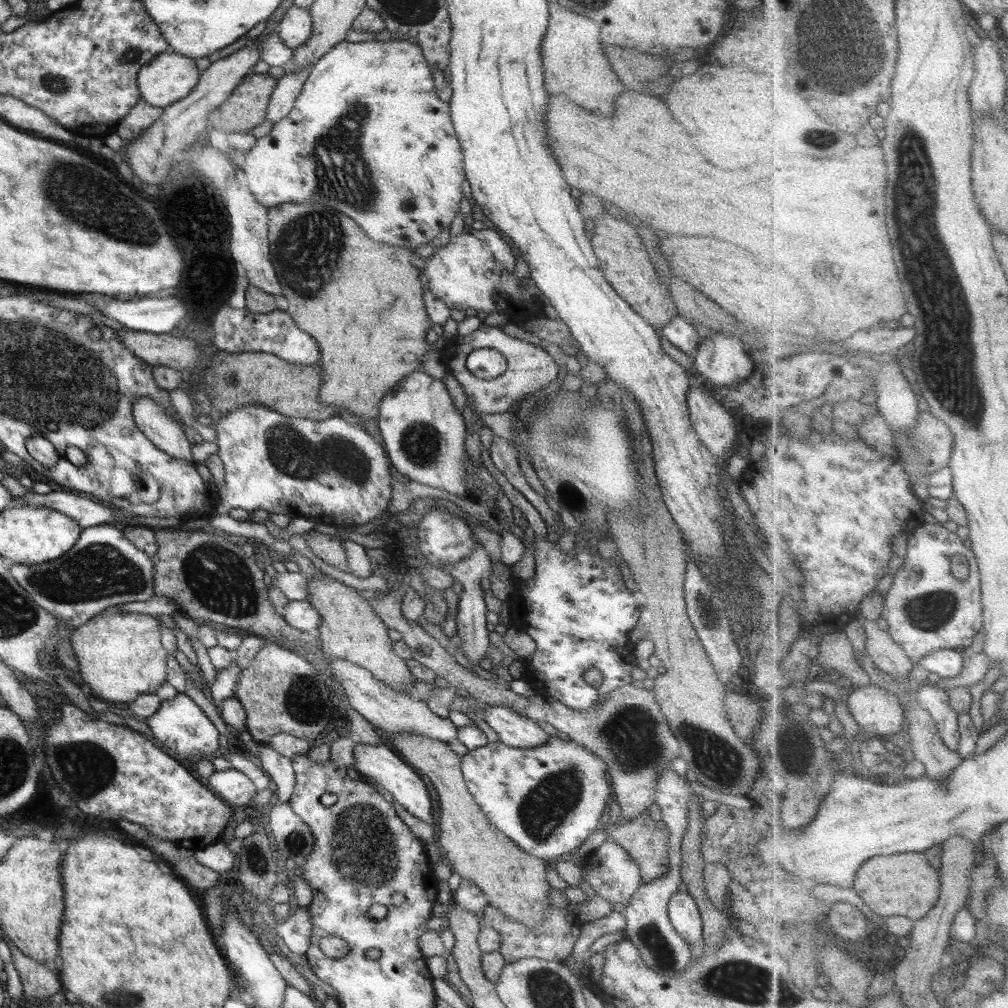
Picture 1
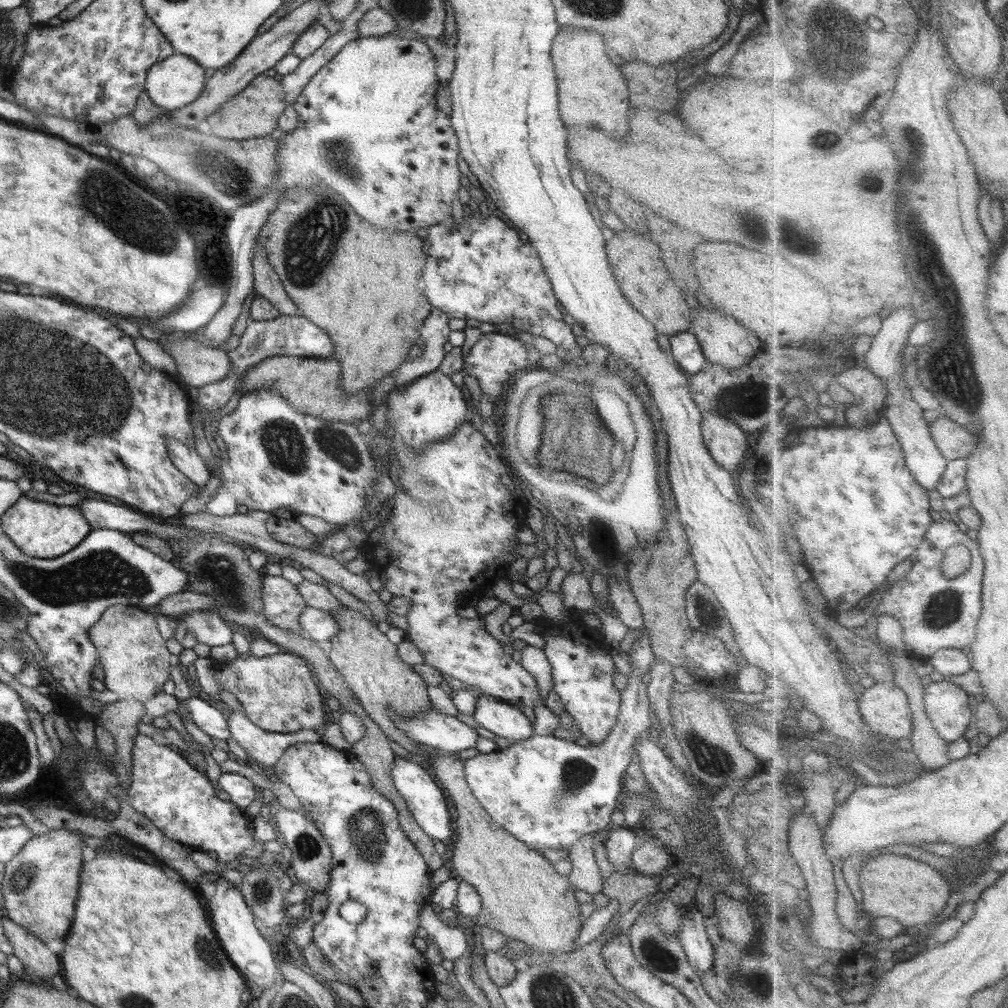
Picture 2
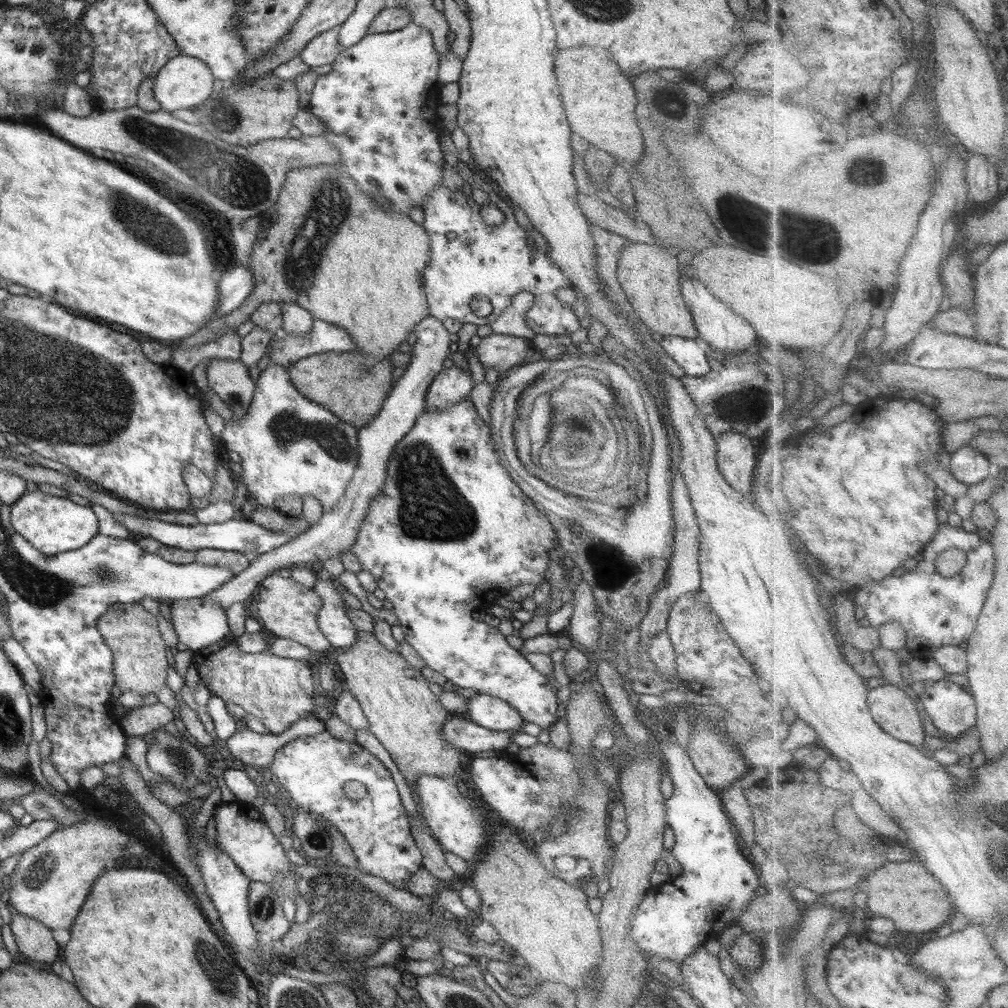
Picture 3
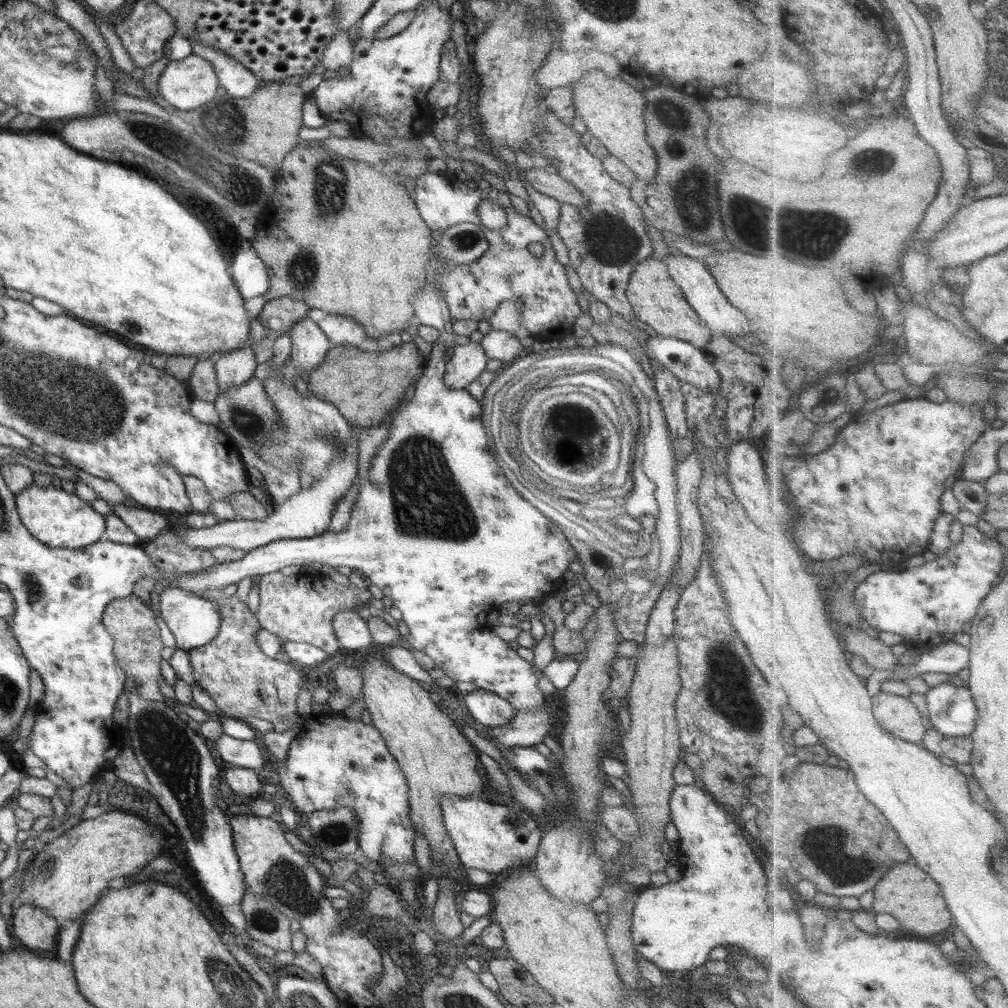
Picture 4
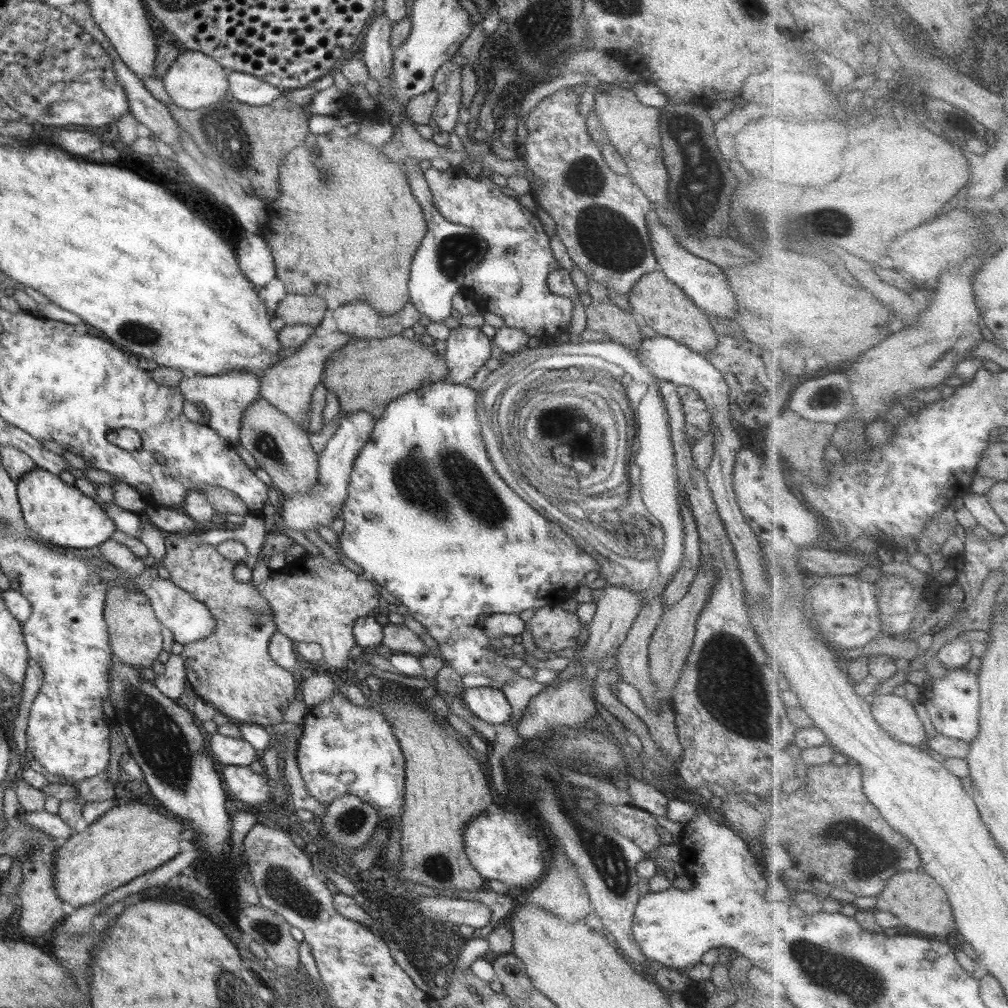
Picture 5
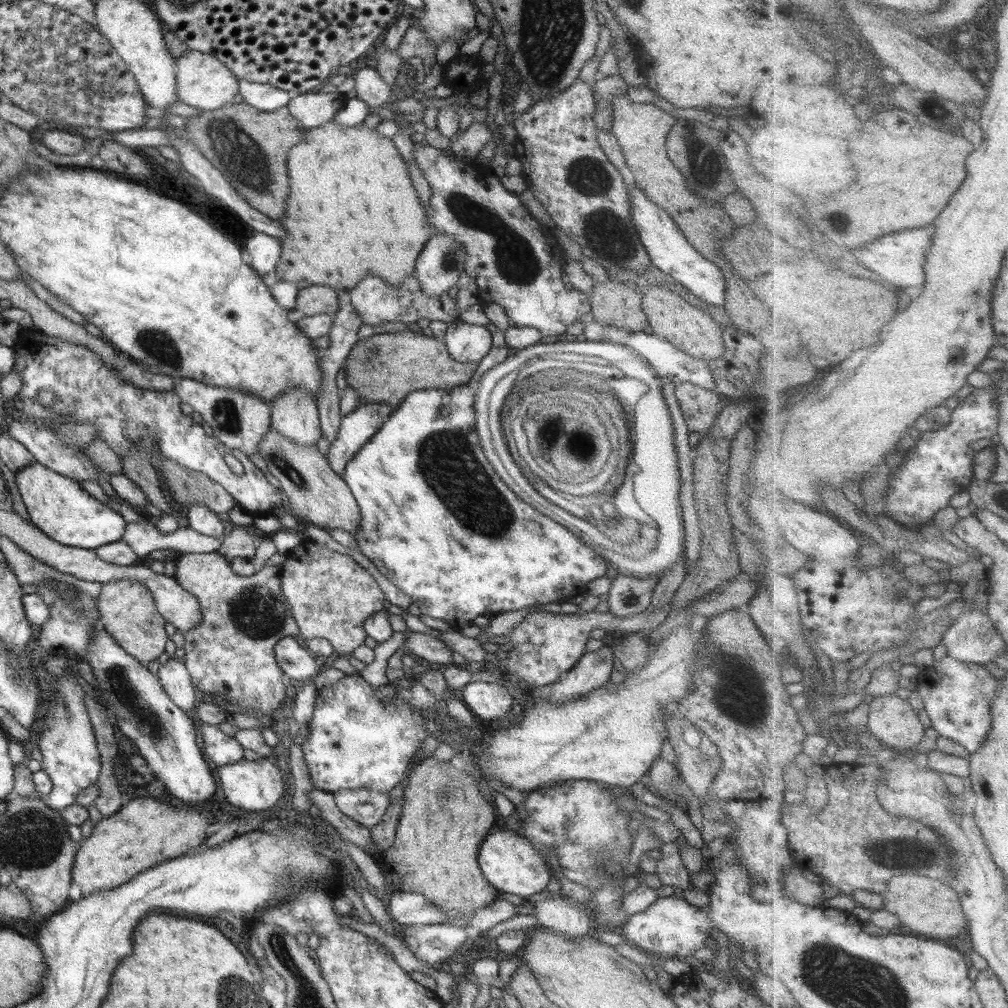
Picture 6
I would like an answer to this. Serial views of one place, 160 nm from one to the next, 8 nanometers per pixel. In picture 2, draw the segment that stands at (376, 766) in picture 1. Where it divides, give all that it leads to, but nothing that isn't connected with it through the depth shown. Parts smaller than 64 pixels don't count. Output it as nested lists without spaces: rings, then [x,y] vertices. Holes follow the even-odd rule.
[[[398,752],[390,767],[390,777],[392,777],[392,783],[394,783],[396,791],[406,801],[407,809],[416,819],[418,826],[421,826],[430,838],[443,842],[449,849],[452,848],[455,836],[454,826],[452,826],[446,798],[433,774],[421,765],[411,762],[411,757],[406,757]]]

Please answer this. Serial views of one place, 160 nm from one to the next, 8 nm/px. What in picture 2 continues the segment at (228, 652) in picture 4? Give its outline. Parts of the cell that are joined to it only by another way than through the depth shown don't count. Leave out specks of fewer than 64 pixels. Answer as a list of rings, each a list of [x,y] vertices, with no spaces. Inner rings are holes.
[[[289,653],[268,657],[242,654],[228,663],[212,660],[212,674],[219,688],[226,688],[242,705],[245,716],[266,732],[288,734],[324,726],[324,704],[307,660]]]

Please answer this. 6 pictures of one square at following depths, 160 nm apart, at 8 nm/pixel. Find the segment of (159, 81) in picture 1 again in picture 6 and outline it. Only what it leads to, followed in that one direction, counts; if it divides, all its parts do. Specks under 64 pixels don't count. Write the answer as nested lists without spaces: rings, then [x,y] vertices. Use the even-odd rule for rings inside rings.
[[[188,49],[175,59],[175,66],[177,97],[192,108],[202,111],[219,109],[231,104],[234,96],[239,93],[239,79],[215,56]]]

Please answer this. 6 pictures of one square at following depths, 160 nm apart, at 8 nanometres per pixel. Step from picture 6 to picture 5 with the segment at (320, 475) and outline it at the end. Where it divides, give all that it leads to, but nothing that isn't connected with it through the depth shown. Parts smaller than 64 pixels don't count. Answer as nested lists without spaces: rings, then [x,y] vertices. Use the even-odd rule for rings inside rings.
[[[258,397],[245,408],[241,418],[239,444],[257,460],[259,467],[271,476],[273,487],[282,497],[307,493],[318,482],[319,453],[314,451],[309,433],[300,428],[288,415]]]

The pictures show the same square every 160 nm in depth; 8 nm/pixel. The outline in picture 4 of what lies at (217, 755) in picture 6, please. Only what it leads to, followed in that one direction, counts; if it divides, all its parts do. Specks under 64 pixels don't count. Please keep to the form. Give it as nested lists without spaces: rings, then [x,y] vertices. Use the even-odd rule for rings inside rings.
[[[223,734],[215,740],[220,758],[234,767],[258,769],[264,764],[260,746],[254,741],[245,741]]]

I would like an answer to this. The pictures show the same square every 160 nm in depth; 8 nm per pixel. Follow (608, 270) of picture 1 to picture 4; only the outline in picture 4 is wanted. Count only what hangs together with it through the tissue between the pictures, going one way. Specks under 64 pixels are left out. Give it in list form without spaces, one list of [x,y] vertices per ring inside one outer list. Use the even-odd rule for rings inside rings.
[[[650,255],[645,261],[636,264],[625,289],[635,316],[652,326],[658,335],[683,340],[699,349],[703,349],[713,338],[708,325],[684,299],[681,288],[670,276],[667,264],[661,256]]]

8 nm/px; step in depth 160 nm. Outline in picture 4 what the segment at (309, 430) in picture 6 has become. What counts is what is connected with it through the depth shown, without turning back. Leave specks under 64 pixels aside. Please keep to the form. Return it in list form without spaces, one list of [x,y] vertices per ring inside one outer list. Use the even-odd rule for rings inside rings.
[[[302,317],[287,332],[291,338],[291,359],[284,368],[272,368],[272,360],[257,364],[254,377],[263,380],[271,375],[278,375],[283,381],[294,387],[294,377],[300,375],[300,370],[311,371],[317,367],[325,354],[332,348],[330,339],[310,317]]]

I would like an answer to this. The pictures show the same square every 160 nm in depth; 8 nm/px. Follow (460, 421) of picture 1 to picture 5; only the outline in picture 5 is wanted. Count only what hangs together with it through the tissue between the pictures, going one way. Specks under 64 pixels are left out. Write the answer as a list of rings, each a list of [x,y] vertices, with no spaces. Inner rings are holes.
[[[460,325],[452,329],[445,340],[444,358],[449,370],[446,380],[452,384],[465,385],[491,358],[490,341],[478,328]]]

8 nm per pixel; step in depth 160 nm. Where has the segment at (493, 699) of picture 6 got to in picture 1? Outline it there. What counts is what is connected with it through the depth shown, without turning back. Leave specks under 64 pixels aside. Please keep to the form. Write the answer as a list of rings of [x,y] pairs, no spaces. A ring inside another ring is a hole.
[[[486,706],[482,711],[484,721],[494,729],[500,742],[512,748],[534,748],[546,744],[551,735],[535,721],[502,706]]]

